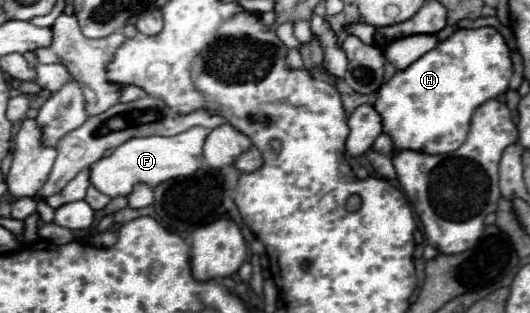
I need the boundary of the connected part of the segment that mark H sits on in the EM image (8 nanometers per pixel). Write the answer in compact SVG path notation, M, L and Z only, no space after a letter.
M478 27L478 29L456 29L446 41L442 41L436 49L424 53L412 65L386 81L378 93L374 109L382 117L382 131L390 135L394 143L394 153L402 149L412 149L428 155L444 155L456 151L470 129L470 117L488 99L496 99L500 93L508 91L508 83L512 77L512 59L510 49L494 27Z

